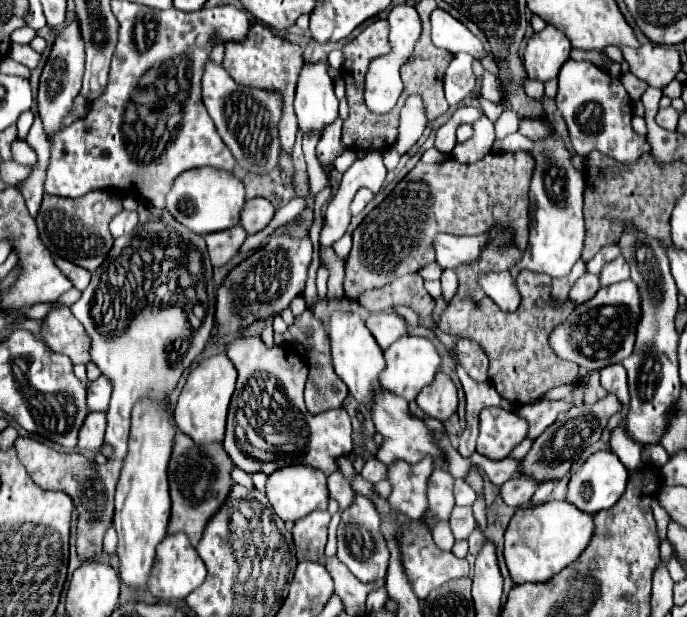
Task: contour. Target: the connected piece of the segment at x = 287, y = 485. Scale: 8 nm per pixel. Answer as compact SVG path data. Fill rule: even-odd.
M303 464L283 466L269 476L267 486L265 486L265 496L281 520L295 522L295 520L299 520L315 510L327 510L327 502L329 502L327 476L321 470L307 468Z

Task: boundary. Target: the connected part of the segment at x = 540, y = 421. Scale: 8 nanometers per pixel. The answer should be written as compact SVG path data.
M537 400L531 404L525 404L517 410L519 416L523 416L529 422L529 438L537 438L543 430L547 430L561 412L567 412L575 402L573 400Z

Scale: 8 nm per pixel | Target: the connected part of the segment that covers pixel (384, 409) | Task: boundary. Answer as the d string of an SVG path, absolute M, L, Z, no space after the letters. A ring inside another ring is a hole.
M381 388L381 392L375 390L375 398L373 398L369 410L371 410L371 420L373 420L375 428L377 428L377 432L385 436L383 446L381 446L381 448L377 450L377 454L375 454L383 464L395 464L397 460L403 460L403 462L407 462L407 464L415 464L415 462L419 462L423 456L429 454L429 456L433 456L435 464L441 466L441 460L443 460L443 458L441 458L441 450L439 450L437 444L433 442L431 432L425 428L423 420L415 418L415 416L409 412L407 400L403 400L401 396L393 394L393 392L385 390L385 388Z

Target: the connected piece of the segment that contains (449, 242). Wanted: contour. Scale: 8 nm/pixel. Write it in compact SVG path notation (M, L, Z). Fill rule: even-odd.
M487 232L479 236L451 236L439 234L435 238L435 252L437 264L441 268L459 268L459 266L473 266L481 252L487 246Z

